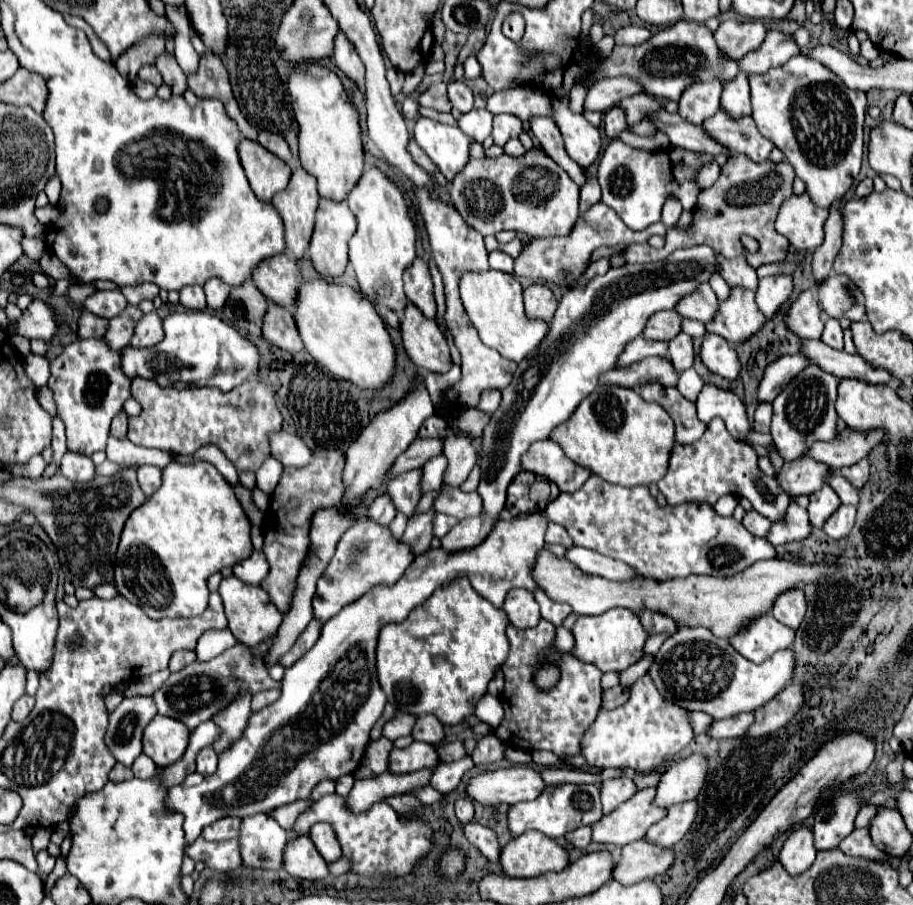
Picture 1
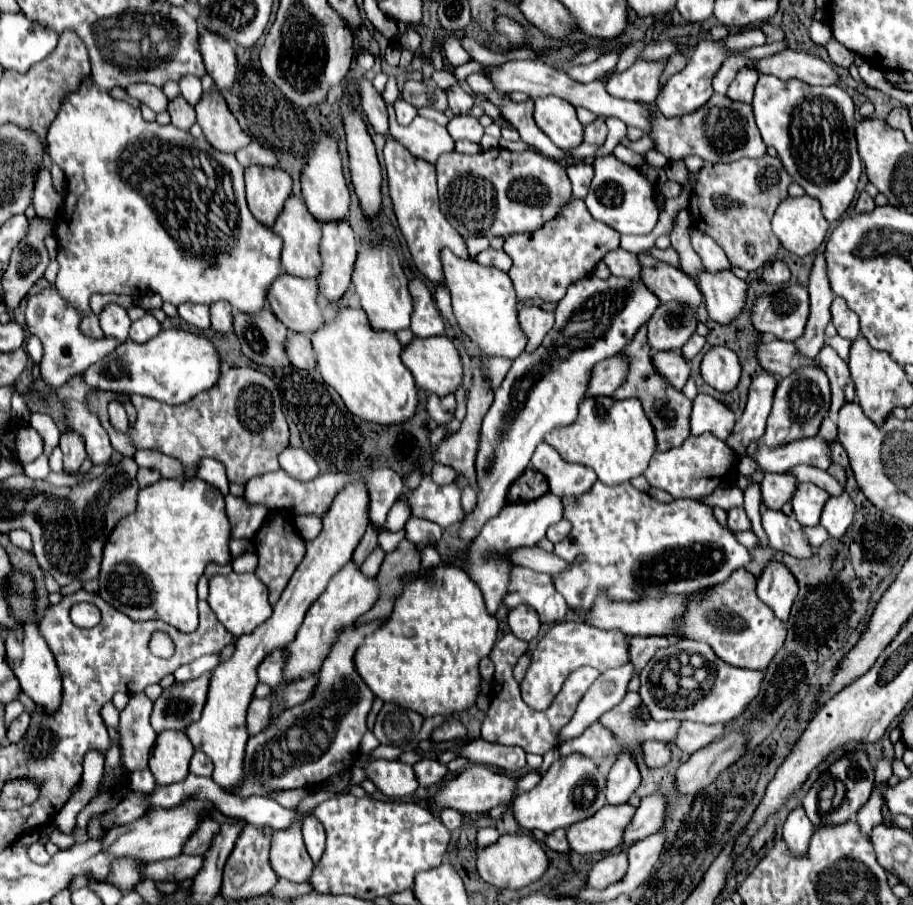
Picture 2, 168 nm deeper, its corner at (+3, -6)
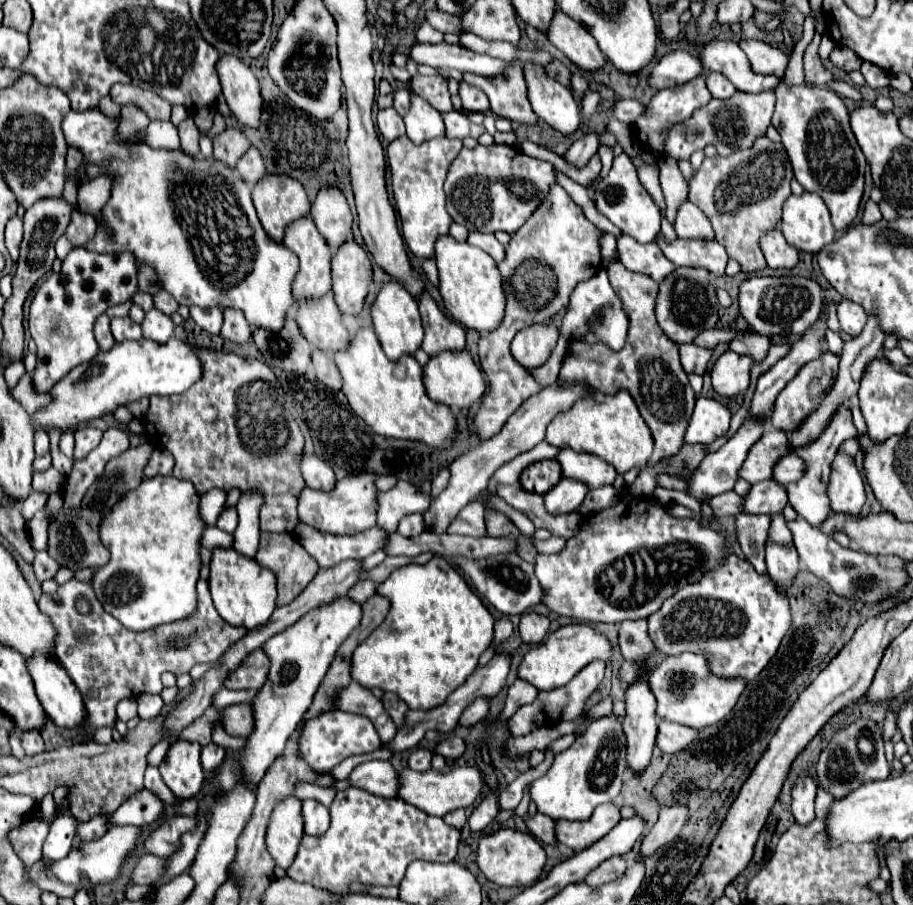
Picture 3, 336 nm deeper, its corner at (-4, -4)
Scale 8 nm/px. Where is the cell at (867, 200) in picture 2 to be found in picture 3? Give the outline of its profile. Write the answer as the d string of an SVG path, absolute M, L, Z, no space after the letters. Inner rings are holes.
M869 199L867 205L865 205L865 211L863 211L863 223L865 223L865 225L871 225L871 223L877 223L879 219L881 219L879 205Z

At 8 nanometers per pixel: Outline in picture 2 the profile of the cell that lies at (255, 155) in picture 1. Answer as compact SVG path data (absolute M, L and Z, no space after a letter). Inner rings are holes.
M252 165L246 169L246 199L252 215L272 227L280 215L286 197L292 191L292 179L278 167Z

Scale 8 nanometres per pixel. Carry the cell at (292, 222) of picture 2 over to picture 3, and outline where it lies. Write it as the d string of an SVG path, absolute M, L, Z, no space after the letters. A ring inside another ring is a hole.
M305 217L305 219L299 219L295 223L291 223L285 231L285 241L283 245L287 249L291 249L297 257L299 257L299 273L297 273L297 279L293 283L293 297L295 301L301 301L301 299L321 299L325 293L331 291L331 249L327 247L327 241L319 235L315 223L311 217Z

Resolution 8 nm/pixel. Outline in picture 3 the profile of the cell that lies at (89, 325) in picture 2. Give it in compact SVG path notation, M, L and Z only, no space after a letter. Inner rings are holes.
M101 315L97 319L97 323L95 323L95 339L97 339L101 351L109 351L115 345L115 339L113 339L111 329L109 329L109 317L107 315Z

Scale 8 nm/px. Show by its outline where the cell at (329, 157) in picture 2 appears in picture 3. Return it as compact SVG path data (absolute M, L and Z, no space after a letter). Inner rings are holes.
M339 189L319 191L311 207L311 217L333 251L351 239L353 215Z

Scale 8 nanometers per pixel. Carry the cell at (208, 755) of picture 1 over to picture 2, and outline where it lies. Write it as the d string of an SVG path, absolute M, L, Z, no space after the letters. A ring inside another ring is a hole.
M196 751L190 761L190 773L198 777L212 777L212 761L204 753Z

